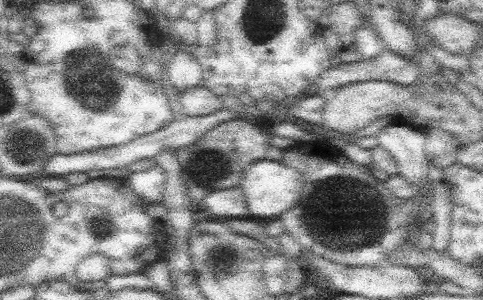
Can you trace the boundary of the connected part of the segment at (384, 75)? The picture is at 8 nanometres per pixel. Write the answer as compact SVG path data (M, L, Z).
M383 50L375 60L359 60L355 64L341 64L337 68L329 68L323 76L319 76L315 84L317 94L333 94L333 90L365 82L365 80L377 80L377 82L393 82L399 86L413 86L417 84L419 74L419 60L413 62L391 54L389 50Z

